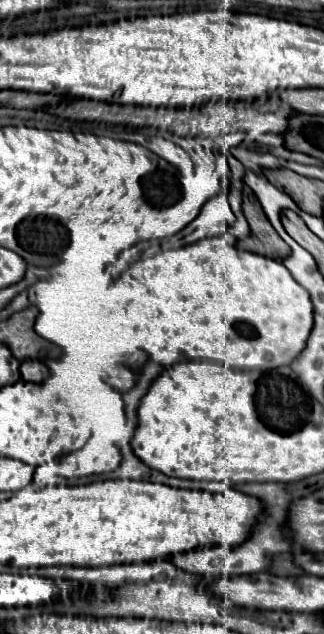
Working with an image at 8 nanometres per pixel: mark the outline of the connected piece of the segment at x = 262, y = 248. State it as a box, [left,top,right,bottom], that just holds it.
[238,186,290,260]

